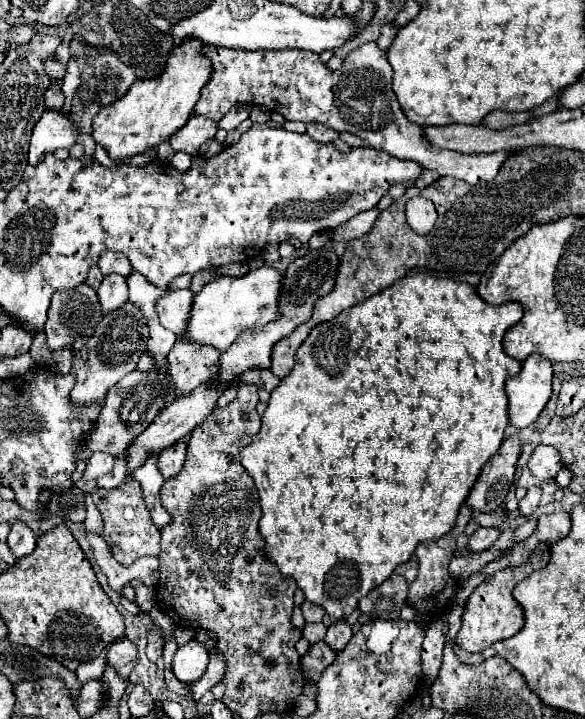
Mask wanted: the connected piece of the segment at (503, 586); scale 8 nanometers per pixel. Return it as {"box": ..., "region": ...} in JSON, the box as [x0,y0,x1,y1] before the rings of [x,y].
{"box":[456,545,550,653],"region":[[[538,545],[536,551],[532,553],[532,557],[524,565],[506,567],[506,569],[490,575],[482,585],[478,585],[474,589],[474,593],[470,595],[466,607],[464,607],[462,627],[460,627],[458,635],[456,635],[456,645],[462,647],[464,651],[480,653],[482,649],[494,645],[496,641],[504,641],[504,639],[512,637],[518,629],[522,629],[524,615],[522,615],[522,607],[512,597],[512,589],[516,587],[516,583],[526,579],[530,573],[544,569],[548,565],[548,561],[550,561],[548,545]]]}

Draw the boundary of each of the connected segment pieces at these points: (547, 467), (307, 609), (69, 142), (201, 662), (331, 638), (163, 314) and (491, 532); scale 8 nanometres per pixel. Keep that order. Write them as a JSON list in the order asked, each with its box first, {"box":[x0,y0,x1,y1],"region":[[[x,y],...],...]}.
[{"box":[528,445,564,481],"region":[[[538,445],[528,461],[528,467],[532,469],[534,477],[546,481],[546,479],[554,479],[564,465],[562,465],[560,453],[554,447]]]},{"box":[302,601,324,623],"region":[[[308,601],[302,603],[302,613],[304,613],[306,623],[320,623],[322,617],[324,617],[322,607],[318,607],[318,605],[314,605],[314,603],[308,603]]]},{"box":[28,111,80,163],"region":[[[44,111],[42,119],[34,127],[28,163],[40,163],[46,155],[56,149],[68,149],[78,141],[80,133],[76,131],[76,123],[70,115],[62,115],[56,111]]]},{"box":[172,639,208,683],"region":[[[196,639],[178,647],[174,661],[172,661],[172,671],[176,679],[182,683],[198,681],[204,675],[206,667],[208,667],[208,651]]]},{"box":[324,621,352,653],"region":[[[336,621],[328,627],[328,633],[324,637],[324,641],[330,645],[330,649],[334,649],[336,653],[342,651],[346,647],[346,643],[350,641],[352,637],[352,629],[346,621]]]},{"box":[156,289,194,339],"region":[[[176,289],[176,291],[168,291],[156,303],[156,311],[158,311],[162,327],[166,327],[168,331],[174,331],[174,335],[178,335],[178,339],[184,337],[186,319],[190,319],[192,299],[194,299],[194,295],[190,289]]]},{"box":[468,527,500,553],"region":[[[480,527],[472,537],[468,537],[468,551],[480,553],[484,549],[490,549],[492,543],[498,539],[498,535],[500,535],[500,531],[496,527],[488,527],[488,529]]]}]

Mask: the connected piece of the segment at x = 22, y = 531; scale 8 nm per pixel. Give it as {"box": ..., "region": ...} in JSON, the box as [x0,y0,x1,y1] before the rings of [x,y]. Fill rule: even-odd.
{"box":[8,521,36,559],"region":[[[16,521],[12,525],[10,537],[8,537],[8,547],[20,559],[20,557],[24,557],[24,555],[28,555],[28,553],[34,551],[34,547],[36,547],[36,535],[32,533],[32,529],[26,523]]]}

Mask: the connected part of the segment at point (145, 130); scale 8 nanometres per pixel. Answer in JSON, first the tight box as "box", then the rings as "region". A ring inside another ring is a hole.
{"box":[92,41,210,161],"region":[[[184,41],[172,49],[168,65],[158,79],[134,81],[130,91],[98,111],[92,123],[92,137],[106,149],[112,161],[122,161],[132,155],[142,155],[152,147],[168,141],[192,115],[200,91],[210,79],[210,61],[202,55],[202,43]]]}

